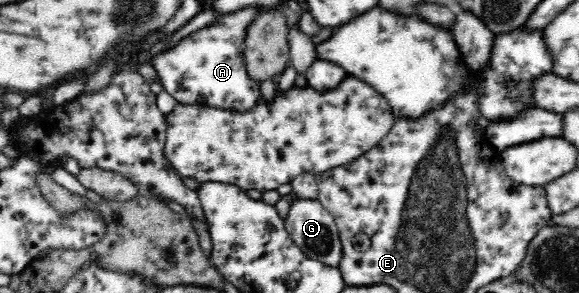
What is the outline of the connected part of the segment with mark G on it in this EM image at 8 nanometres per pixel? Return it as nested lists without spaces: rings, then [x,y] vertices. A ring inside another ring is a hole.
[[[291,198],[290,212],[284,221],[285,230],[293,240],[293,243],[313,261],[318,261],[327,267],[341,265],[343,248],[338,233],[337,223],[333,214],[329,213],[318,199],[294,199]]]

